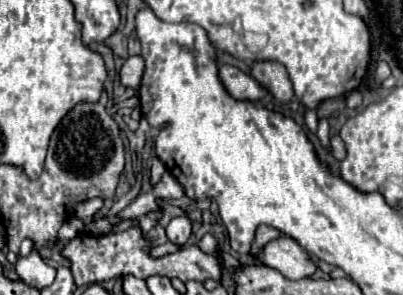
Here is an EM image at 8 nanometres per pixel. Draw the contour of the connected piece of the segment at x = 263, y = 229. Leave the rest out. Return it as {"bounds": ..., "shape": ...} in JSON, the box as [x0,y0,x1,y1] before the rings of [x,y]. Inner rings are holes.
{"bounds":[252,226,280,256],"shape":[[[258,226],[258,230],[256,230],[256,238],[254,238],[254,242],[252,242],[252,256],[254,254],[258,254],[260,252],[260,248],[264,246],[264,244],[268,244],[270,240],[274,240],[274,238],[278,238],[280,236],[280,232],[276,230],[276,228],[270,228],[270,226]]]}

